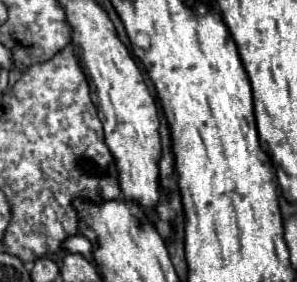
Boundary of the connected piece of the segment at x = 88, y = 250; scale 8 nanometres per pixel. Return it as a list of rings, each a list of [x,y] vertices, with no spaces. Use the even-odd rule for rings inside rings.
[[[75,235],[75,237],[69,237],[63,247],[69,251],[69,253],[79,253],[83,255],[87,261],[93,261],[93,245],[87,237],[83,235]]]

